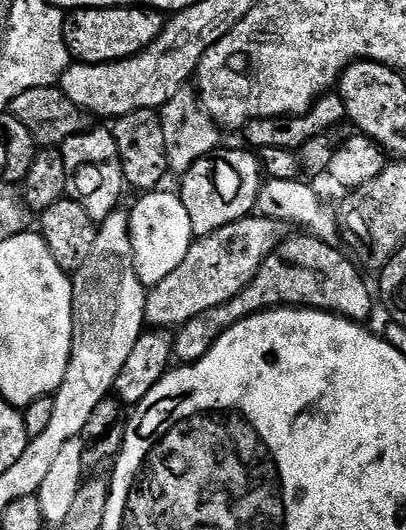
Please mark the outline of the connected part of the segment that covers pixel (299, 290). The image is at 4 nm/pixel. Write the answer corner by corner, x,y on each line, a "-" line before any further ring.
308,234
290,235
263,262
259,274
235,298
223,302
223,306
211,306
203,314
195,314
191,322
181,325
173,336
173,355
181,364
194,364
215,346
215,342
231,326
270,308
317,308
320,312
334,312
349,320
368,321
373,312
375,296
369,293
362,269
340,247
317,240

